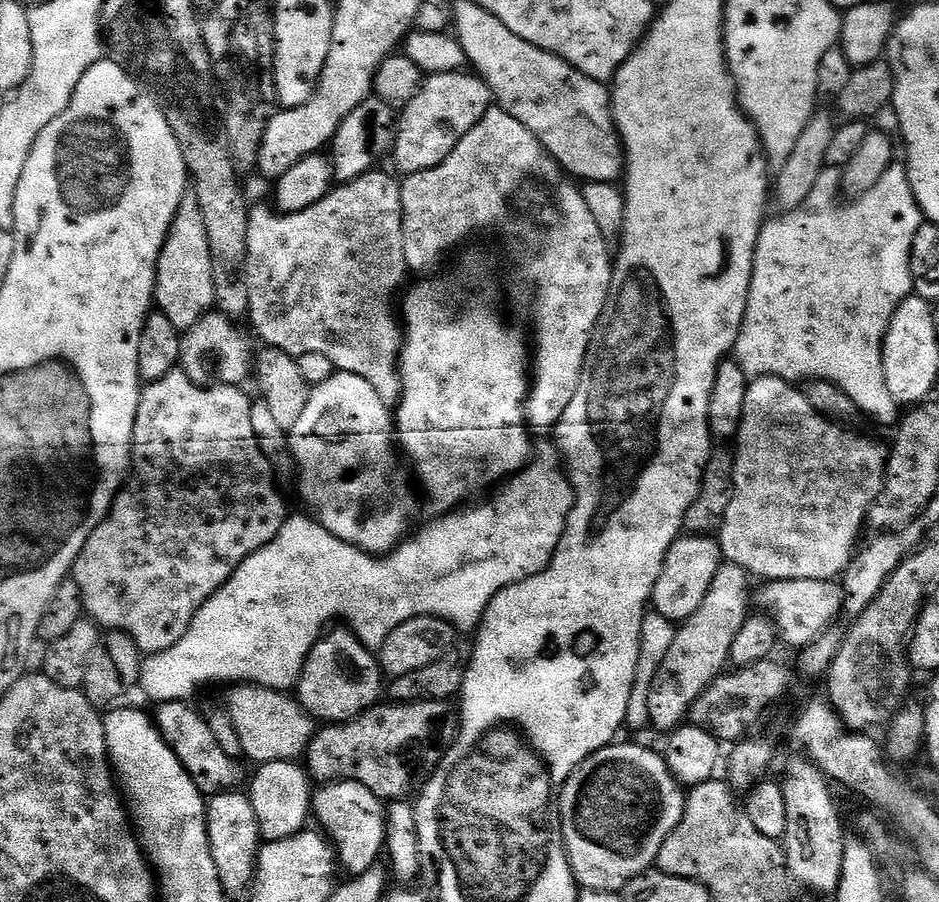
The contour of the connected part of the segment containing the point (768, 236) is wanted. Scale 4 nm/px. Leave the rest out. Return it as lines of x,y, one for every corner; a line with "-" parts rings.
894,162
882,174
882,178
870,190
866,190
860,197
853,199
848,204
836,204
836,192
838,196
838,180
825,174
818,182
814,182
814,190
806,202
789,212
780,212
776,217
765,219
760,226
758,242
754,250
754,262
752,263
752,277
750,278
750,290
746,302
746,314
740,327
740,333
736,339
734,359
742,366
742,370
749,378
758,376
773,376
789,382
807,382
809,380
825,380
850,394
850,398
856,404
861,413
873,416
880,424
895,425
898,420
898,405
890,394
884,377
882,366
882,350
884,349
884,335
888,329
890,318
894,310
906,297
913,295
912,275
910,274
910,250
914,242
914,234
918,234
922,223
922,213
918,202
914,198
914,190
908,181
908,169
903,163

